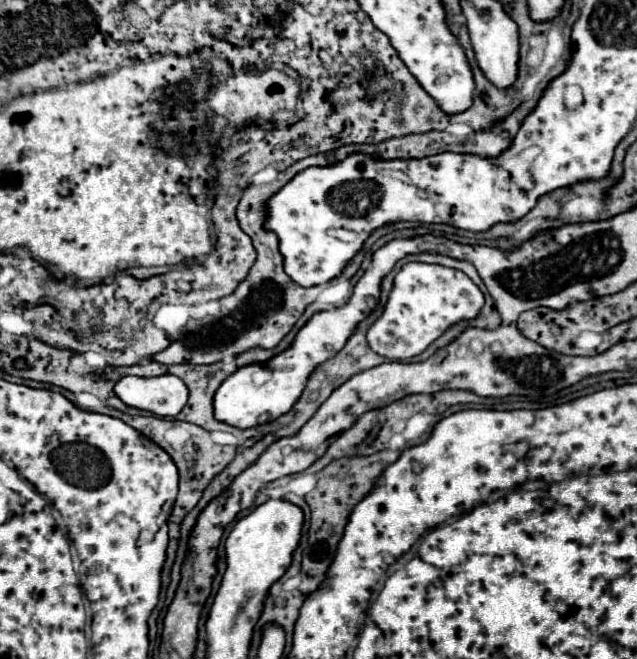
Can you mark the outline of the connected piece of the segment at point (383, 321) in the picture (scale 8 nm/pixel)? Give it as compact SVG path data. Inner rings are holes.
M407 263L395 277L383 315L367 333L369 347L389 361L403 361L423 353L451 325L475 319L485 305L481 289L457 269L427 263Z

